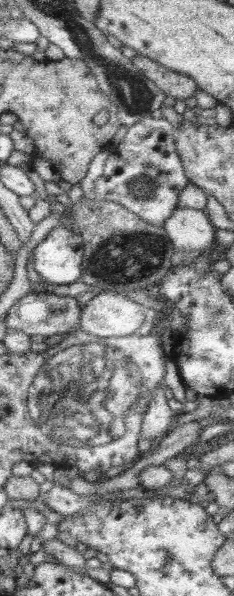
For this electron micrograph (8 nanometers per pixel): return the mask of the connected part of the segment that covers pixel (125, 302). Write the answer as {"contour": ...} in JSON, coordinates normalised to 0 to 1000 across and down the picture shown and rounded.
{"contour":[[[436,488],[355,518],[350,549],[419,565],[530,565],[581,560],[615,535],[615,515],[534,492]]]}

